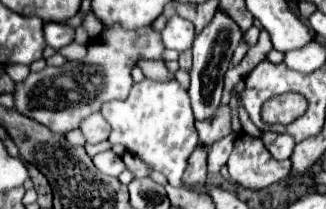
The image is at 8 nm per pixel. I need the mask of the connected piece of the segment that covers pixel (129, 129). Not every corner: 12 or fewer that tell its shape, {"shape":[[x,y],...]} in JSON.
{"shape":[[142,80],[102,106],[110,142],[182,188],[198,144],[188,92]]}

